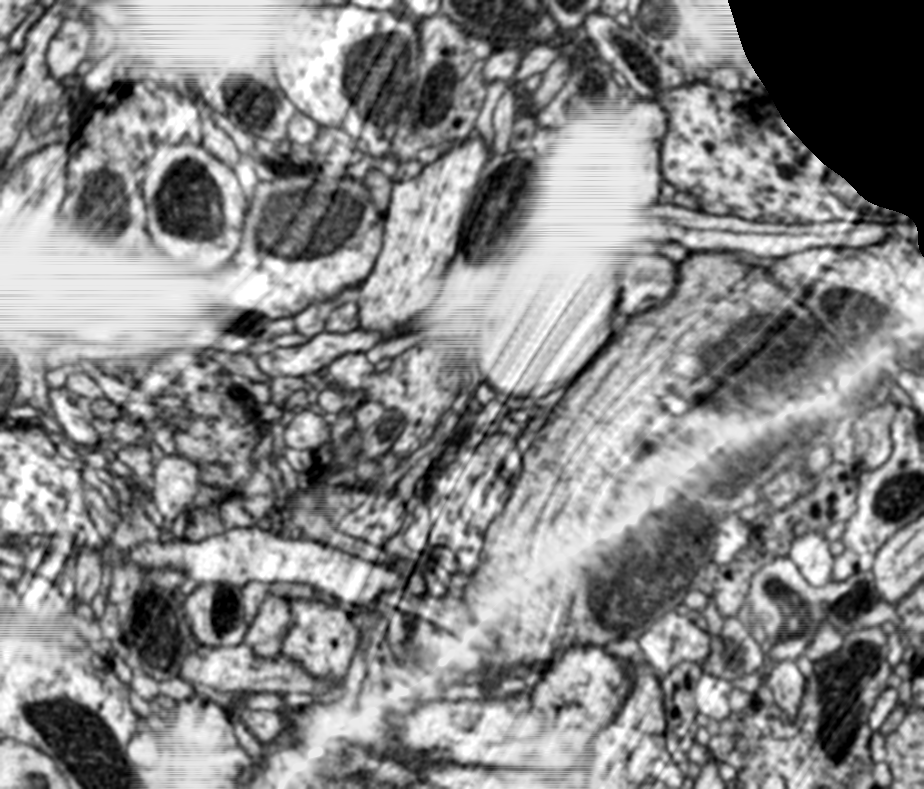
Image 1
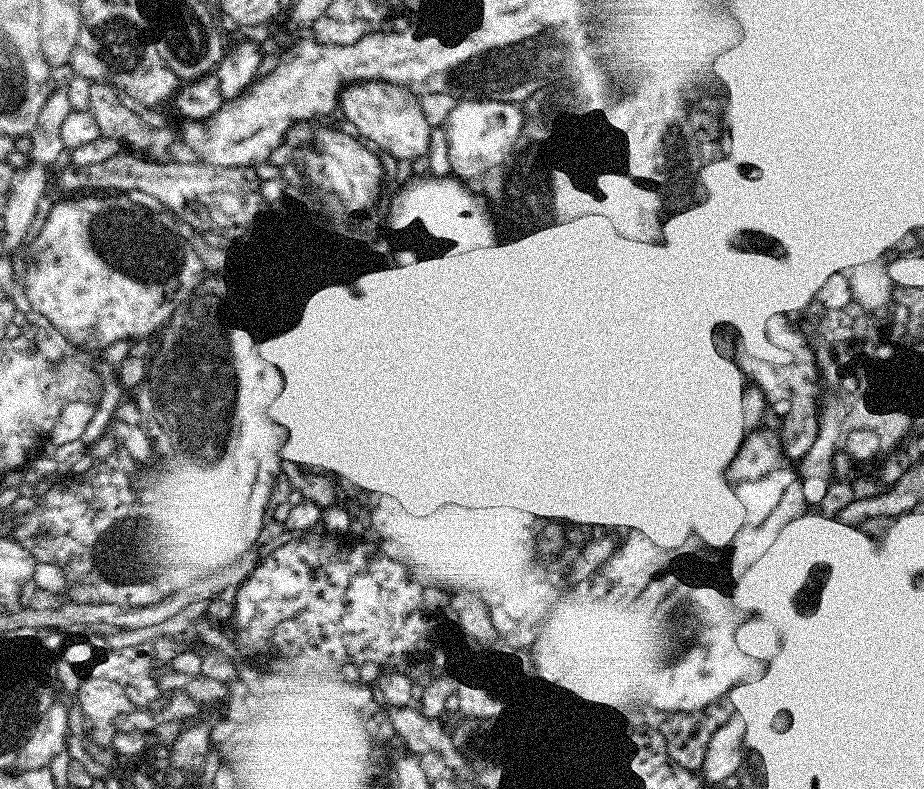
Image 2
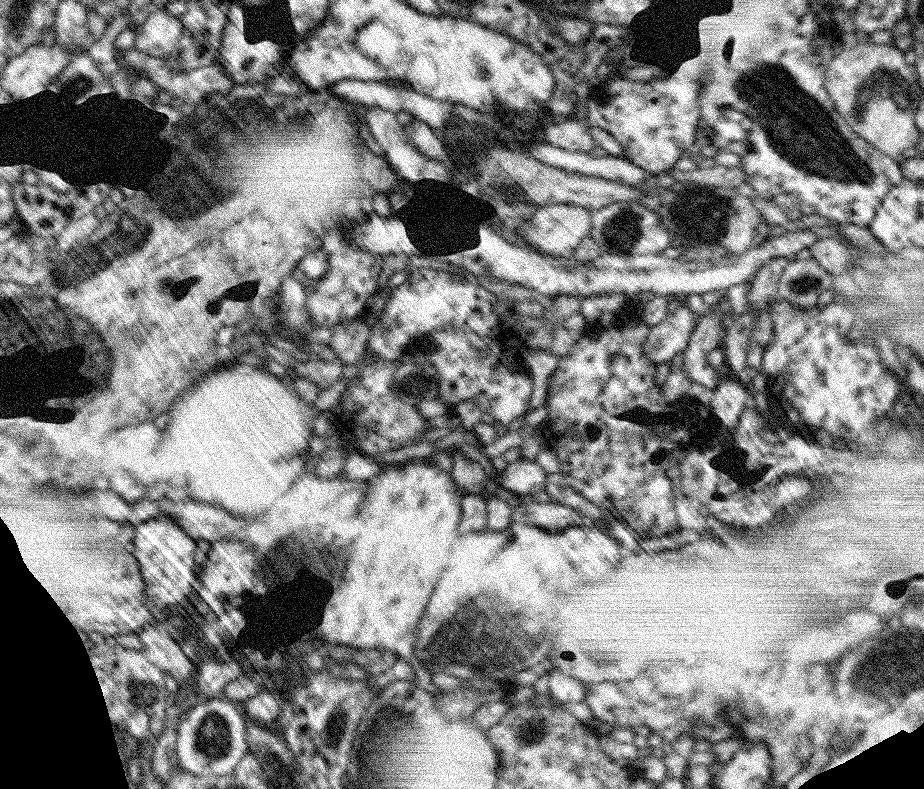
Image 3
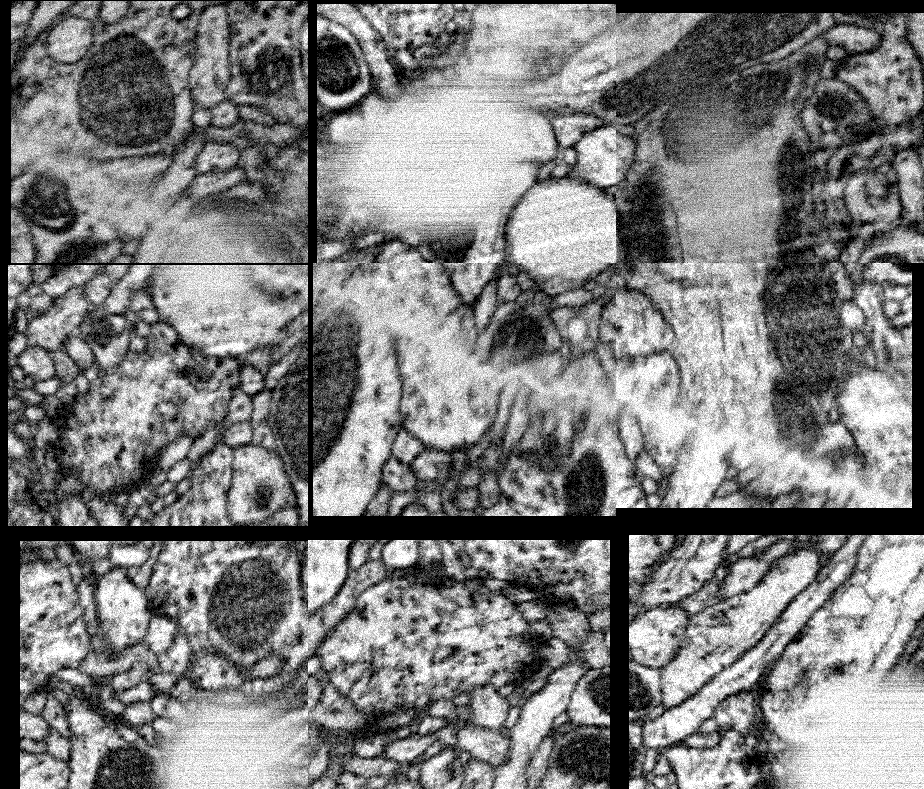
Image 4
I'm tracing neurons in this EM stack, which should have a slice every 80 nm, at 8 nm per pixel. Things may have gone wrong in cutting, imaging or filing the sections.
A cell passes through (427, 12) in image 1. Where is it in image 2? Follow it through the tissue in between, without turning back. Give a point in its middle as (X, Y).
(80, 127)

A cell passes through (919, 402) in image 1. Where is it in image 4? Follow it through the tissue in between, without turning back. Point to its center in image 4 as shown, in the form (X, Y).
(856, 39)

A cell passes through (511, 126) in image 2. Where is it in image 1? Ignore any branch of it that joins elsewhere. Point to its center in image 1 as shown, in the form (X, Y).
(647, 277)

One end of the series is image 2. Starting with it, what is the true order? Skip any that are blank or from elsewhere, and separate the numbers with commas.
2, 4, 3, 1

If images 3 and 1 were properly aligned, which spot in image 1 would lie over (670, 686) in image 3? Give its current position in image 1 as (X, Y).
(128, 137)

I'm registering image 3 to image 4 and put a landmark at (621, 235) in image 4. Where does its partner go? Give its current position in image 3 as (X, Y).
(204, 391)

